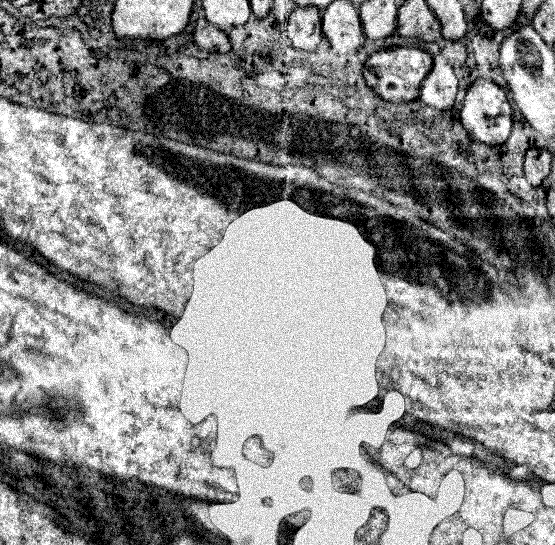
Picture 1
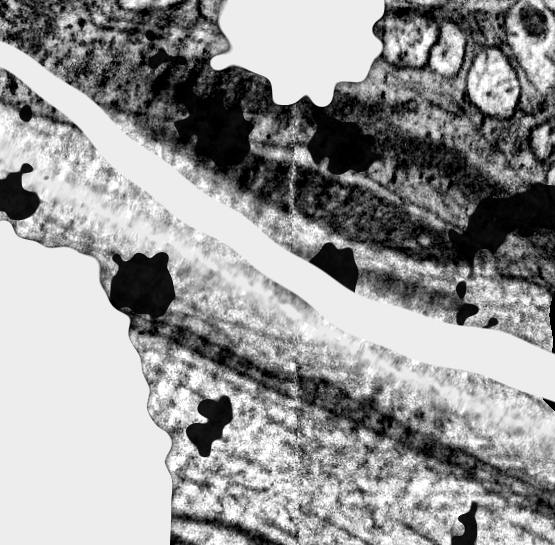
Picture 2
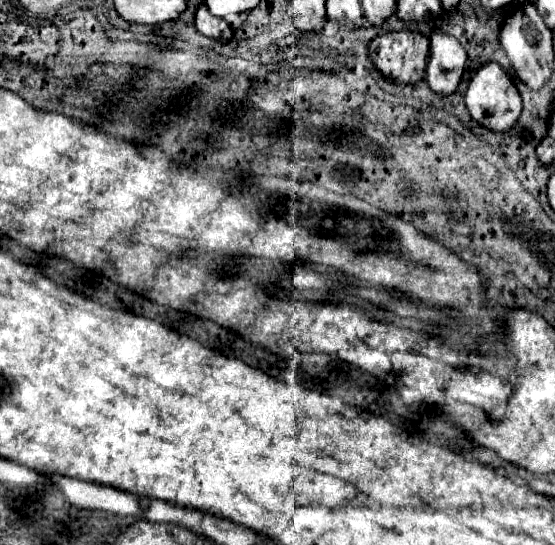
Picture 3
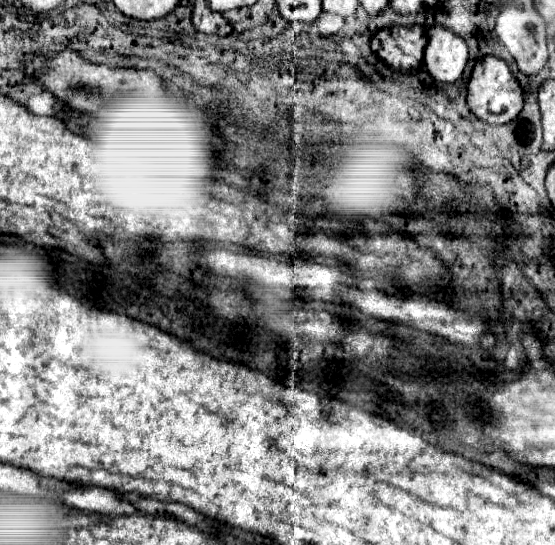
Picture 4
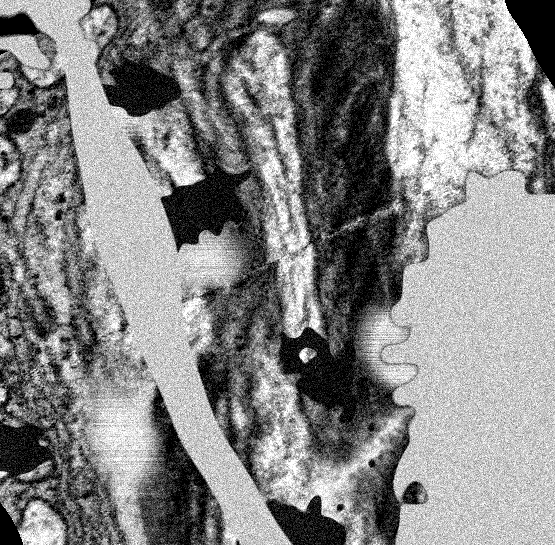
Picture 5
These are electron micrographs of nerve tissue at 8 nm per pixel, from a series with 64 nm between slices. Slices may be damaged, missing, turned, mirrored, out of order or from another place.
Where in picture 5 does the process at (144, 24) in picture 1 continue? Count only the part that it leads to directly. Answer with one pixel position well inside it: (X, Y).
(34, 543)

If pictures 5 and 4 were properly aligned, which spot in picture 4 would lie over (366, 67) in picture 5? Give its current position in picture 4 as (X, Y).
(431, 415)

